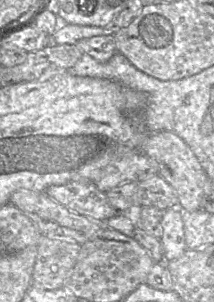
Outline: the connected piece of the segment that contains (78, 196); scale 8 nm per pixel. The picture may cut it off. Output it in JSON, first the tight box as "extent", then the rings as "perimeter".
{"extent":[45,179,118,221],"perimeter":[[[77,179],[61,185],[52,185],[45,193],[68,209],[96,221],[107,221],[118,212],[111,206],[106,192],[87,179]]]}

